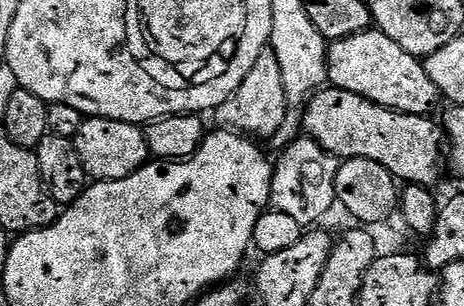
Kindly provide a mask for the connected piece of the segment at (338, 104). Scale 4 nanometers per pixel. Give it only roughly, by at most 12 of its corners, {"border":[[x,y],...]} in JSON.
{"border":[[329,85],[301,112],[305,138],[339,161],[376,161],[435,186],[444,135]]}

